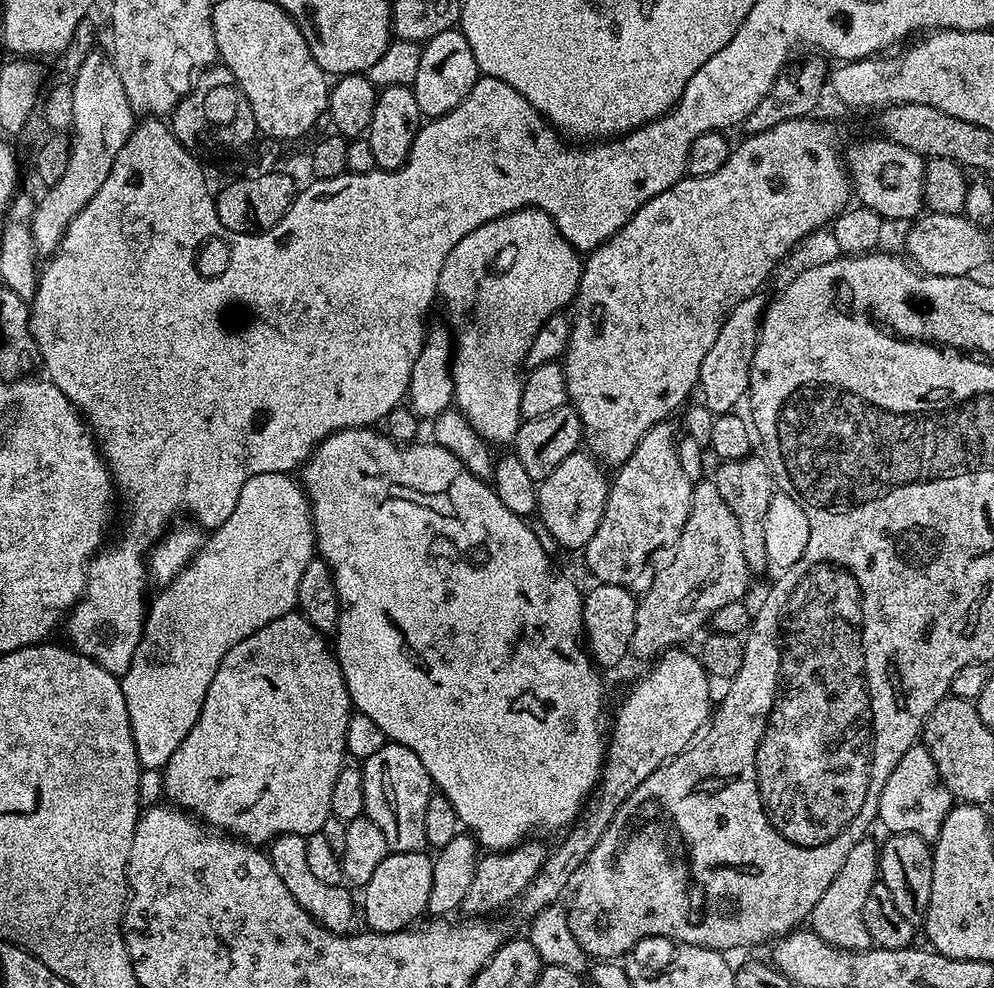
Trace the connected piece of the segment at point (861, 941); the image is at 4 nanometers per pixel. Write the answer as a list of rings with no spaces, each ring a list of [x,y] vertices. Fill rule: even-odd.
[[[865,838],[856,843],[854,850],[850,850],[842,870],[838,870],[838,874],[832,879],[832,884],[826,886],[826,894],[822,894],[822,898],[814,906],[810,917],[811,931],[816,932],[818,938],[822,938],[827,944],[832,944],[836,948],[845,948],[851,952],[863,952],[872,944],[872,939],[866,930],[866,922],[862,922],[862,906],[866,906],[866,894],[870,894],[870,886],[874,886],[877,882],[878,844],[872,838]]]

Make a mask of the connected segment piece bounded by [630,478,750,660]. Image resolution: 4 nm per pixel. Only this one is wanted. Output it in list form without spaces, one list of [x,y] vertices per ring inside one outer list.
[[[705,478],[695,485],[692,490],[692,505],[686,526],[678,537],[672,556],[672,561],[657,574],[648,589],[643,589],[644,597],[639,597],[636,613],[634,614],[634,634],[632,635],[631,655],[644,660],[647,656],[656,658],[665,650],[684,646],[688,639],[711,621],[714,610],[726,606],[726,602],[744,600],[744,591],[748,588],[750,569],[746,558],[742,558],[742,538],[738,518],[726,506],[722,494],[718,494],[715,483]]]

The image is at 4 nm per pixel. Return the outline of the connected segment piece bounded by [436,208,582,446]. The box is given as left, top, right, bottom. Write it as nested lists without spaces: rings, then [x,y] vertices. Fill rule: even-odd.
[[[523,208],[517,212],[507,212],[505,216],[494,218],[490,222],[486,222],[482,226],[478,226],[478,230],[470,230],[470,234],[466,234],[466,238],[462,238],[462,242],[458,242],[458,246],[454,246],[454,250],[450,250],[450,254],[446,258],[446,262],[440,271],[440,277],[436,283],[436,291],[438,293],[439,303],[444,303],[444,308],[448,311],[447,323],[450,325],[450,331],[454,337],[454,359],[452,362],[452,394],[454,397],[455,407],[468,420],[468,425],[480,436],[480,439],[489,445],[496,444],[507,445],[516,436],[516,431],[520,425],[520,403],[522,402],[522,390],[524,389],[524,381],[522,379],[522,371],[520,372],[520,364],[522,365],[528,359],[528,351],[534,342],[534,338],[544,329],[544,324],[557,315],[564,307],[573,303],[576,288],[580,284],[580,269],[582,267],[581,253],[570,246],[570,242],[566,242],[566,238],[562,238],[562,234],[558,230],[556,223],[551,220],[539,208]],[[484,376],[497,376],[500,384],[484,384]]]

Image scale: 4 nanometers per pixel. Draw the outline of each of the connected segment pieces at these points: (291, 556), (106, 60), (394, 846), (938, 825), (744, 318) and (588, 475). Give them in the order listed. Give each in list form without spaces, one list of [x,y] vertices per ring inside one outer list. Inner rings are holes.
[[[289,473],[254,474],[244,483],[230,518],[222,522],[203,541],[200,551],[170,583],[159,589],[156,601],[149,603],[144,617],[144,636],[138,642],[134,658],[120,680],[126,700],[126,714],[130,718],[134,750],[141,769],[163,769],[170,762],[170,754],[182,746],[182,738],[190,734],[206,690],[218,674],[222,658],[242,638],[250,638],[262,626],[282,618],[296,608],[298,582],[316,552],[316,529],[312,526],[312,507],[299,483]]]
[[[107,51],[86,53],[76,72],[76,81],[72,80],[70,85],[73,94],[73,120],[68,161],[55,182],[47,185],[45,192],[48,193],[36,200],[33,212],[33,242],[36,252],[40,254],[56,251],[70,222],[74,222],[86,202],[90,202],[90,198],[98,194],[102,182],[110,178],[118,150],[126,146],[132,129],[138,123],[137,113],[130,106],[130,98],[126,98],[122,78],[118,78],[118,70],[112,65],[112,57]]]
[[[386,742],[378,754],[362,761],[366,802],[364,815],[382,830],[389,849],[392,852],[425,851],[426,838],[426,802],[434,794],[434,785],[426,766],[410,750],[401,744]]]
[[[917,742],[898,758],[898,766],[890,770],[890,778],[886,778],[878,802],[878,819],[886,824],[889,833],[918,834],[924,840],[935,842],[946,822],[946,814],[953,806],[954,797],[946,782],[942,782],[934,758],[930,758],[923,743]]]
[[[763,295],[748,296],[722,322],[722,330],[718,338],[714,338],[714,346],[706,353],[706,359],[702,362],[700,382],[698,385],[702,403],[713,414],[723,414],[733,411],[740,399],[749,395],[750,370],[754,362],[754,350],[758,346],[760,337],[760,322],[764,318],[766,300]]]
[[[578,450],[550,474],[550,478],[539,481],[536,490],[535,515],[540,516],[543,531],[556,539],[557,545],[563,548],[582,550],[594,538],[594,530],[602,522],[602,514],[608,505],[609,477],[604,477],[605,469],[595,456],[587,451]]]

